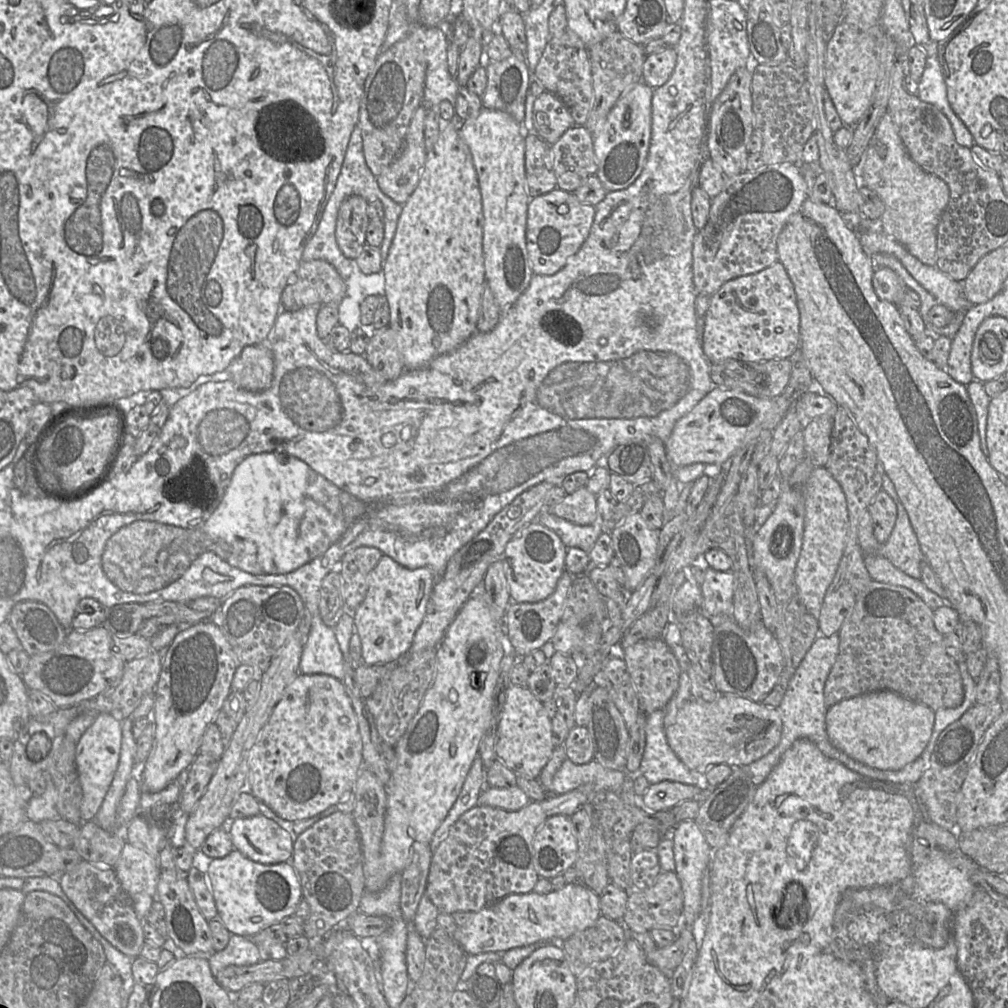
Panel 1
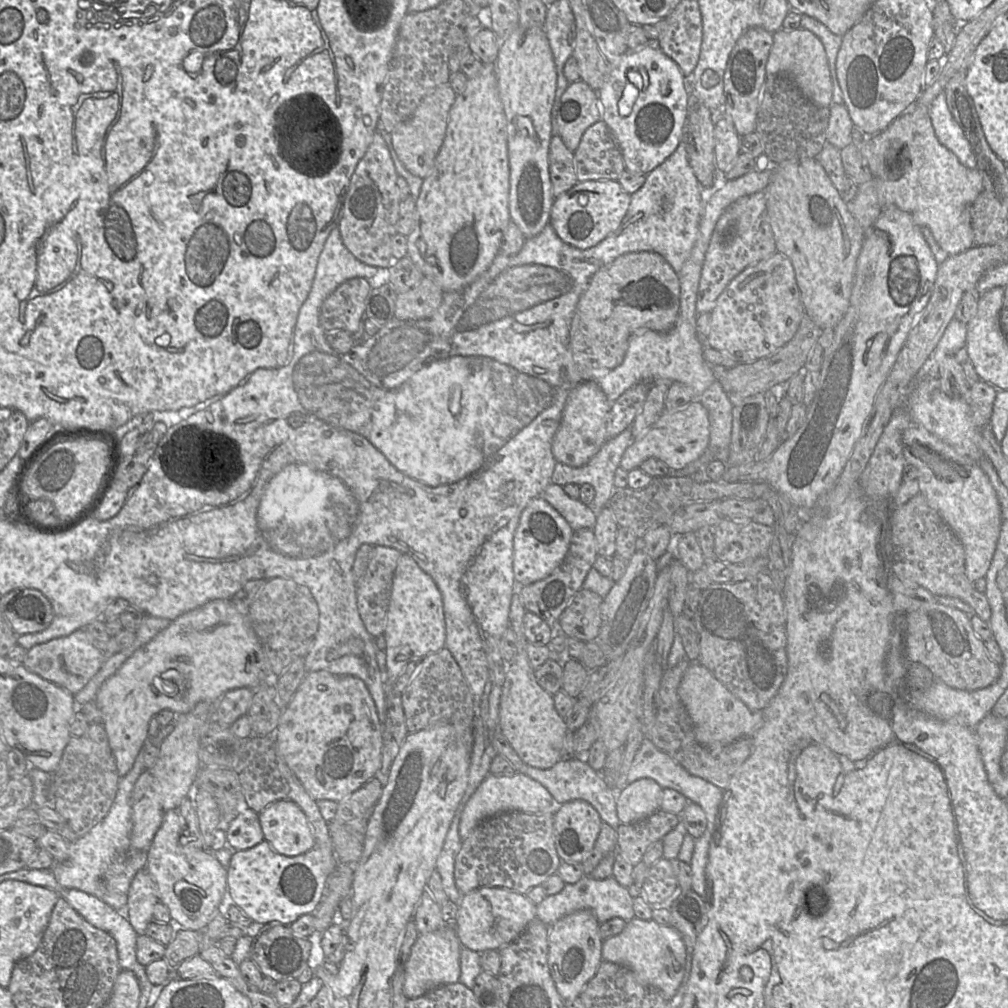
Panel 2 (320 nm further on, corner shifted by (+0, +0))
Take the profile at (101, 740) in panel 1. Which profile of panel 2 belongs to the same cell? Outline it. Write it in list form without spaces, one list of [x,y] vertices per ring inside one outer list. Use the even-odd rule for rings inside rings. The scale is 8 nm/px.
[[[217,599],[193,609],[175,620],[151,641],[139,648],[122,666],[100,686],[96,705],[102,713],[103,727],[116,761],[118,774],[124,777],[133,767],[148,735],[150,720],[162,710],[177,715],[190,712],[197,703],[217,703],[228,691],[237,688],[256,690],[266,683],[275,686],[278,676],[271,672],[263,647],[256,636],[246,612],[239,611],[230,599]],[[163,680],[174,682],[179,693],[174,697],[162,694]]]

